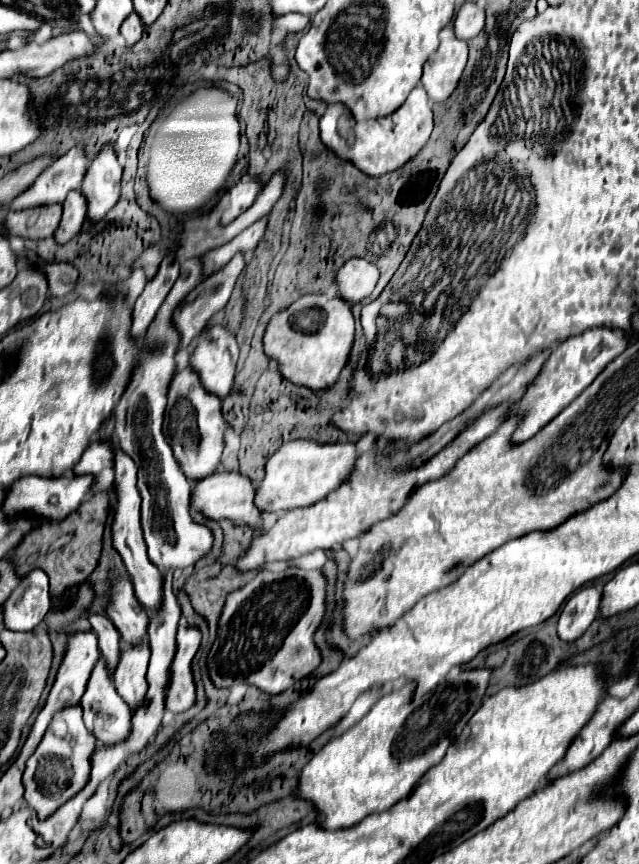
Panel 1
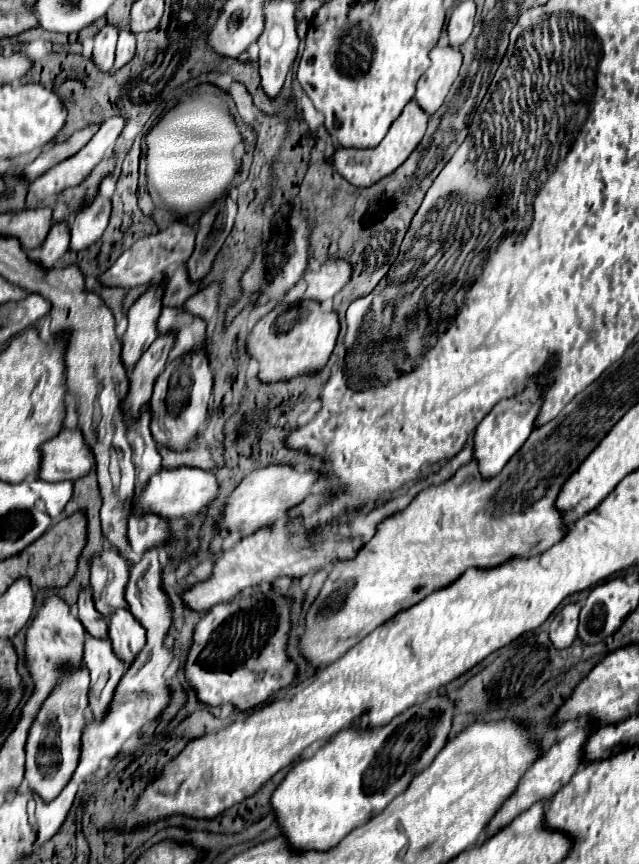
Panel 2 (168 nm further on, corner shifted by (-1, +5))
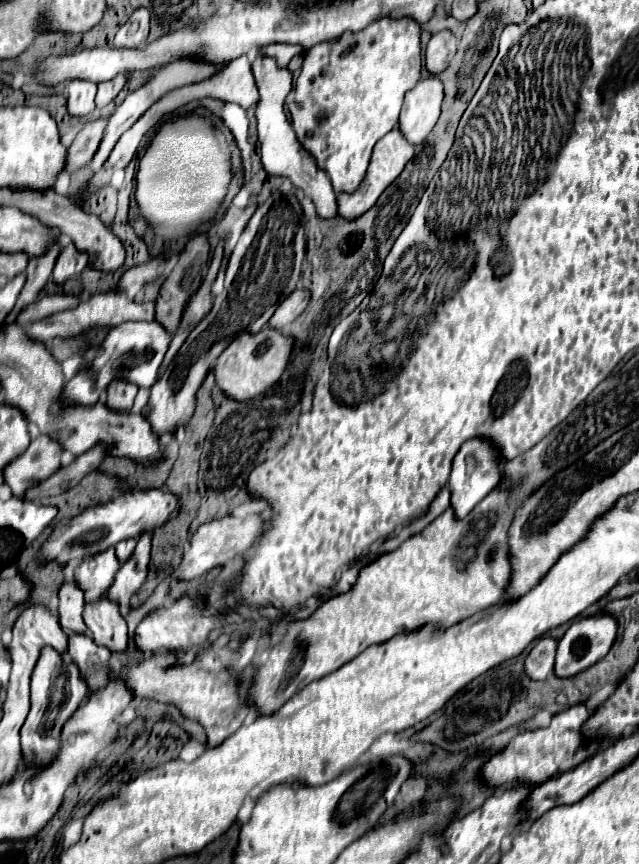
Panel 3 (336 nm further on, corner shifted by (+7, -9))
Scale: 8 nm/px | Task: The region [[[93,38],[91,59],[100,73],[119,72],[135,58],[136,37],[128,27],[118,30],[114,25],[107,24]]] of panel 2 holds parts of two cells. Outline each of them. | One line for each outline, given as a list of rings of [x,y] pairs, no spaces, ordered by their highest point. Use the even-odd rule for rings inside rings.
[[[107,24],[96,36],[93,36],[94,47],[91,59],[100,73],[108,74],[112,70],[118,36],[119,30],[112,24]]]
[[[128,27],[119,30],[111,74],[119,72],[121,68],[130,63],[132,58],[135,58],[136,43],[135,34]]]

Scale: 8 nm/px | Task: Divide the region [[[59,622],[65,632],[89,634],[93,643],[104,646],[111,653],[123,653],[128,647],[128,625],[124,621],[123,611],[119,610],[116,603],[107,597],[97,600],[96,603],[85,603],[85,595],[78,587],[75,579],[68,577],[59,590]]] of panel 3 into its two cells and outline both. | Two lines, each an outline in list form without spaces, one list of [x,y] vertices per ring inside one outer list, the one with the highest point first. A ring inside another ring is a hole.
[[[68,577],[59,590],[59,622],[65,632],[84,633],[89,632],[83,619],[85,595],[78,587],[75,579]]]
[[[107,597],[96,603],[86,604],[83,611],[88,634],[96,645],[104,646],[111,653],[123,653],[128,647],[128,625],[123,611]]]

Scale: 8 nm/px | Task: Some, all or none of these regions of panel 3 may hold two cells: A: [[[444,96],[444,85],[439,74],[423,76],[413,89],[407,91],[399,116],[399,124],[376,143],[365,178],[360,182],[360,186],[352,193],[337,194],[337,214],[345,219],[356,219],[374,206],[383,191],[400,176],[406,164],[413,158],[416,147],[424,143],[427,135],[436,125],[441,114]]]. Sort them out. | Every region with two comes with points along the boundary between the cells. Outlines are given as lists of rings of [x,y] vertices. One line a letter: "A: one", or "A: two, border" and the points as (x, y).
A: two, border (398, 125), (400, 133), (415, 147)

